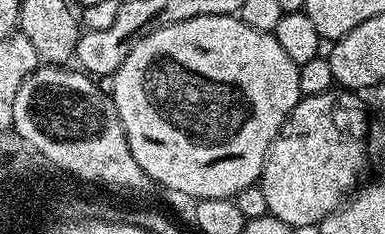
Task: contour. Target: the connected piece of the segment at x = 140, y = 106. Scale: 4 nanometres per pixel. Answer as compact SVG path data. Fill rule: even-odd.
M202 16L189 18L189 22L177 22L173 26L165 26L161 30L153 30L149 38L141 38L133 50L129 50L129 58L121 62L115 74L116 90L113 95L117 114L121 118L121 126L127 135L129 150L133 150L133 158L137 158L137 166L145 170L145 174L155 183L164 184L183 196L195 196L196 201L209 198L233 198L241 190L245 190L262 177L263 163L271 144L279 137L287 115L297 106L299 95L299 65L281 50L274 35L261 30L253 30L253 26L245 26L238 16Z

